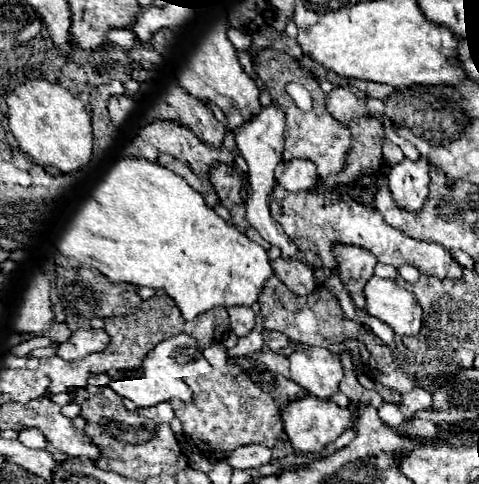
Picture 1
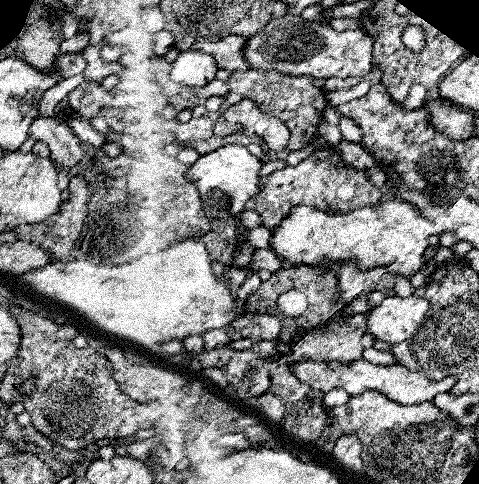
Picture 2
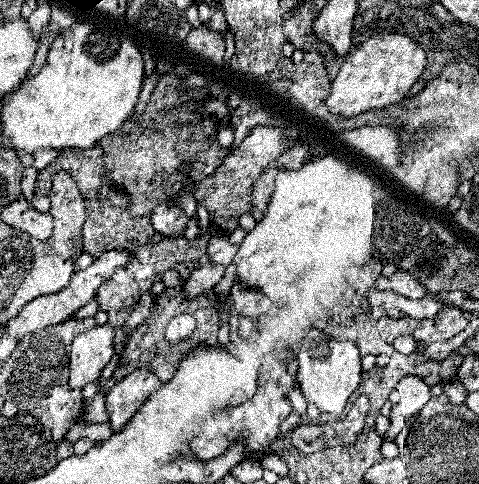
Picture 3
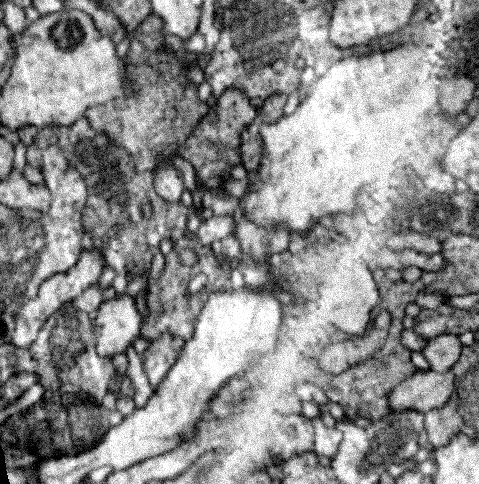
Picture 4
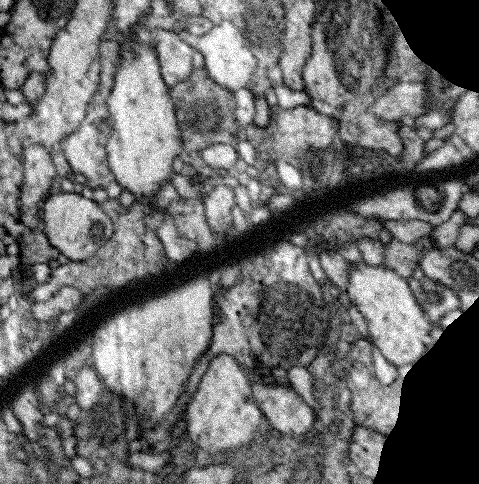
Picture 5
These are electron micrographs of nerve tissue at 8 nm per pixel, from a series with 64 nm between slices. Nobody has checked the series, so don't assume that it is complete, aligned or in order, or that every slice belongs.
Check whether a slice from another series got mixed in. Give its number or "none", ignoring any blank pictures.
none

